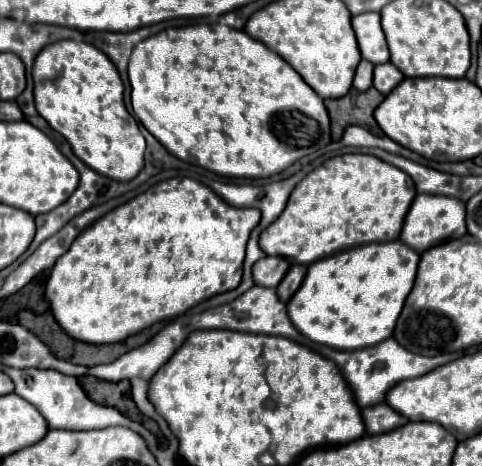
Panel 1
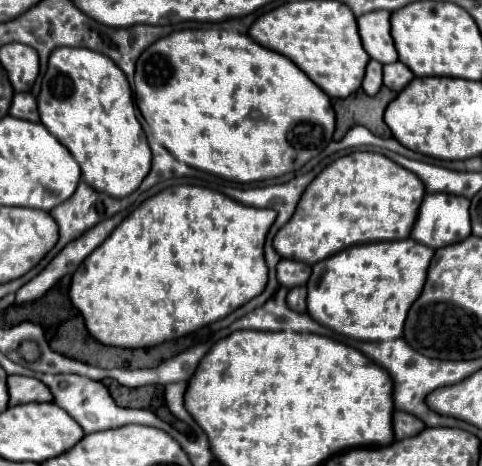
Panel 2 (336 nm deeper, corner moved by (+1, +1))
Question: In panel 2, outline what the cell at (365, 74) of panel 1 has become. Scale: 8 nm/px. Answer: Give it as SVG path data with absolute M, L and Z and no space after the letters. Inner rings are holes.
M369 61L367 63L367 71L365 71L365 79L363 79L363 91L367 95L375 95L379 91L379 87L383 85L381 77L383 77L383 65L379 61Z

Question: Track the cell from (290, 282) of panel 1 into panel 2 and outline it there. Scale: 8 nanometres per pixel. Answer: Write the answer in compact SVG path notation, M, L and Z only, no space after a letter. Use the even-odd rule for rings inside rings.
M301 285L301 287L293 287L289 289L287 293L287 305L297 311L297 313L303 313L305 311L305 297L307 297L307 289Z

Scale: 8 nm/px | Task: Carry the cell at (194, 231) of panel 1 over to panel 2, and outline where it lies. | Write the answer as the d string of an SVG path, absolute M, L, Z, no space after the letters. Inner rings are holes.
M175 185L145 199L115 231L77 267L69 297L81 311L87 331L103 345L153 347L169 339L189 335L217 319L223 319L267 285L263 243L275 211L235 203L209 187Z

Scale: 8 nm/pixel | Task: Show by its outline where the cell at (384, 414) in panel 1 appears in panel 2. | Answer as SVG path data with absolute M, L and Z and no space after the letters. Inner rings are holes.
M405 411L393 413L395 439L405 439L407 435L417 435L423 429L425 429L425 423L421 419L415 419L415 415L407 415Z

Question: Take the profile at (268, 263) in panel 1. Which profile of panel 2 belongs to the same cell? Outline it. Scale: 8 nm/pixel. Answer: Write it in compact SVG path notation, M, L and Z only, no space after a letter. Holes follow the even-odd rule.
M281 259L277 263L277 281L287 289L305 285L309 275L311 275L311 265L307 263L299 263L293 259Z

